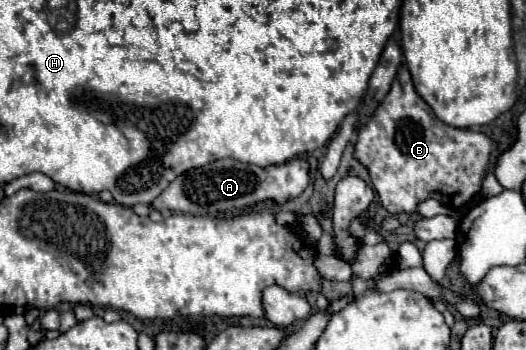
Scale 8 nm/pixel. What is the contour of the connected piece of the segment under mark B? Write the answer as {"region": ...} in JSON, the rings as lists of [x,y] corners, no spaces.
{"region":[[[401,65],[391,85],[391,91],[381,101],[371,121],[359,129],[355,157],[369,169],[373,189],[377,191],[383,207],[389,213],[397,215],[401,211],[415,213],[417,203],[429,197],[441,201],[451,209],[463,207],[473,195],[481,191],[481,179],[485,175],[489,153],[493,147],[495,147],[493,141],[487,139],[483,133],[477,131],[473,133],[471,129],[457,129],[457,127],[449,127],[447,123],[441,123],[433,115],[431,107],[421,99],[421,95],[417,95],[407,65]]]}

